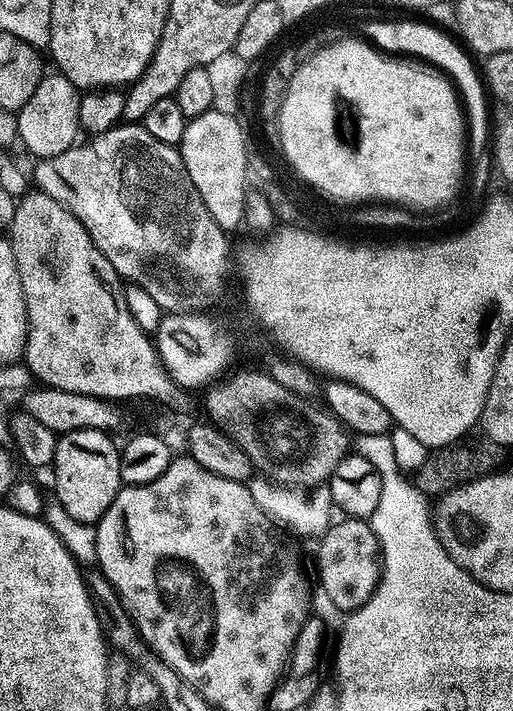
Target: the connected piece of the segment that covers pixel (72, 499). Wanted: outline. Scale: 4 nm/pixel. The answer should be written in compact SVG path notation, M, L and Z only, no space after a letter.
M74 430L72 433L61 435L56 442L56 453L50 465L52 480L56 483L55 503L61 504L70 514L70 518L78 518L83 524L96 524L110 510L110 502L114 502L120 493L120 448L112 441L113 437L107 432L98 430Z

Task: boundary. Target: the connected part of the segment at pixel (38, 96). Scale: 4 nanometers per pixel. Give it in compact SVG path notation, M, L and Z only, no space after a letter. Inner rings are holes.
M45 75L40 79L34 94L30 94L26 106L22 106L16 112L19 143L21 145L24 143L36 158L62 154L66 150L70 150L72 145L77 143L76 135L81 135L82 132L78 122L81 93L65 76L51 75Z

